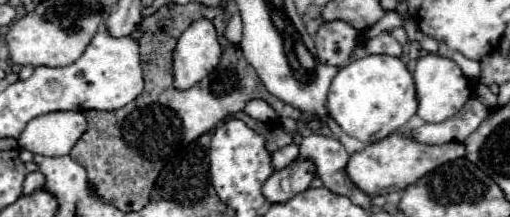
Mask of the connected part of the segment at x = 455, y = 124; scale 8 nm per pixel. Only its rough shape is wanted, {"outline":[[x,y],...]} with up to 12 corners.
{"outline":[[478,100],[410,136],[422,144],[464,142],[488,116]]}

